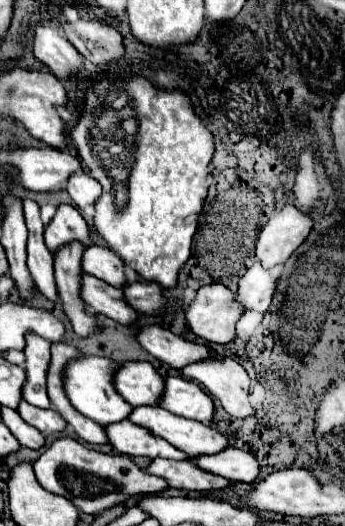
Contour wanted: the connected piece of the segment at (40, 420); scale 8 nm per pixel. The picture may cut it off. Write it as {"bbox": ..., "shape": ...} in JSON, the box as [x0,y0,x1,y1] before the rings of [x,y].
{"bbox":[17,401,65,435],"shape":[[[21,401],[17,413],[33,427],[37,427],[43,435],[49,435],[49,433],[59,433],[59,431],[65,431],[65,419],[61,419],[61,415],[55,411],[55,409],[39,409],[39,407],[33,407],[29,405],[27,401]]]}

